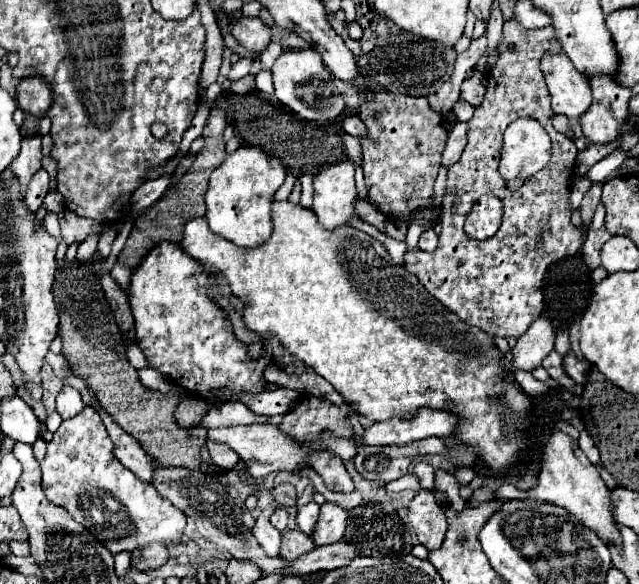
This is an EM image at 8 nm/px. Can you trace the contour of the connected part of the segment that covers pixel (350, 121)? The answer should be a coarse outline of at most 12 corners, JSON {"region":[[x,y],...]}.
{"region":[[357,115],[343,119],[343,129],[353,137],[365,135],[365,125]]}

